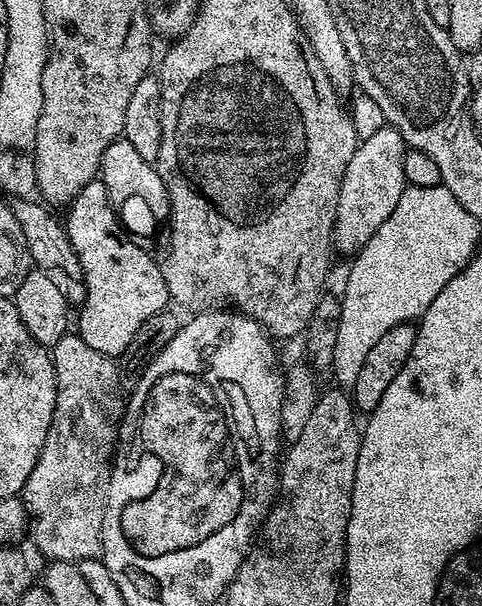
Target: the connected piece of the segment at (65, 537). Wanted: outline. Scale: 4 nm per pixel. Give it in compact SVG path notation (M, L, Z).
M67 333L51 349L53 357L53 368L57 378L57 396L55 397L55 413L51 421L51 429L47 433L47 441L43 445L43 453L39 453L39 461L35 469L31 469L31 477L27 477L25 488L21 490L20 498L25 504L28 518L31 520L31 535L33 531L33 543L46 555L46 560L58 563L67 561L68 563L82 563L85 559L96 559L101 553L101 534L103 533L103 513L107 505L109 496L109 478L113 475L113 465L115 462L115 448L119 438L119 428L121 426L121 416L124 412L126 400L121 399L123 388L120 383L120 373L118 364L110 356L103 353L95 353L87 341L83 341L76 333Z

